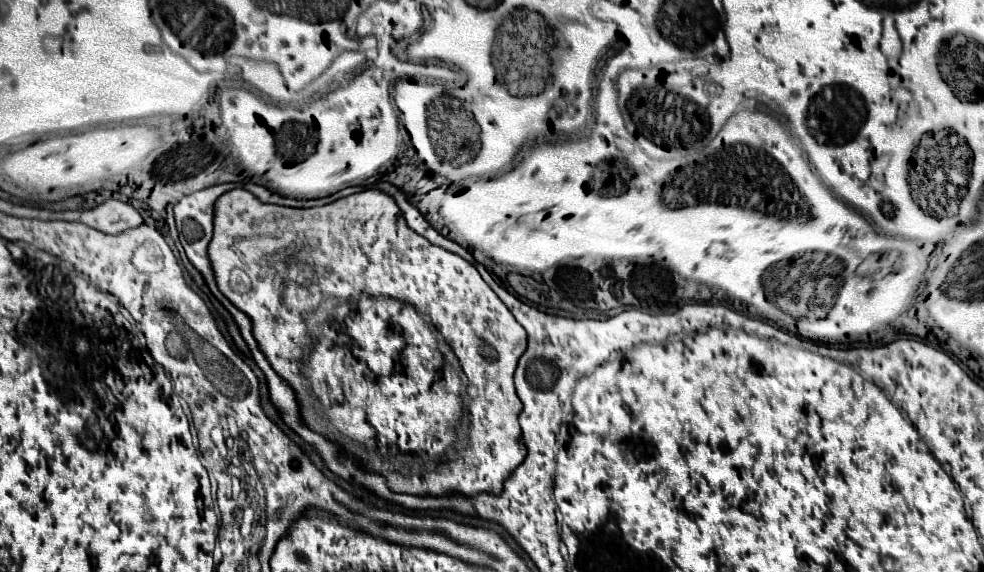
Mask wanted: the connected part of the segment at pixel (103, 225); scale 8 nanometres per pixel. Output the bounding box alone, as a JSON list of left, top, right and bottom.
[89,200,143,234]

